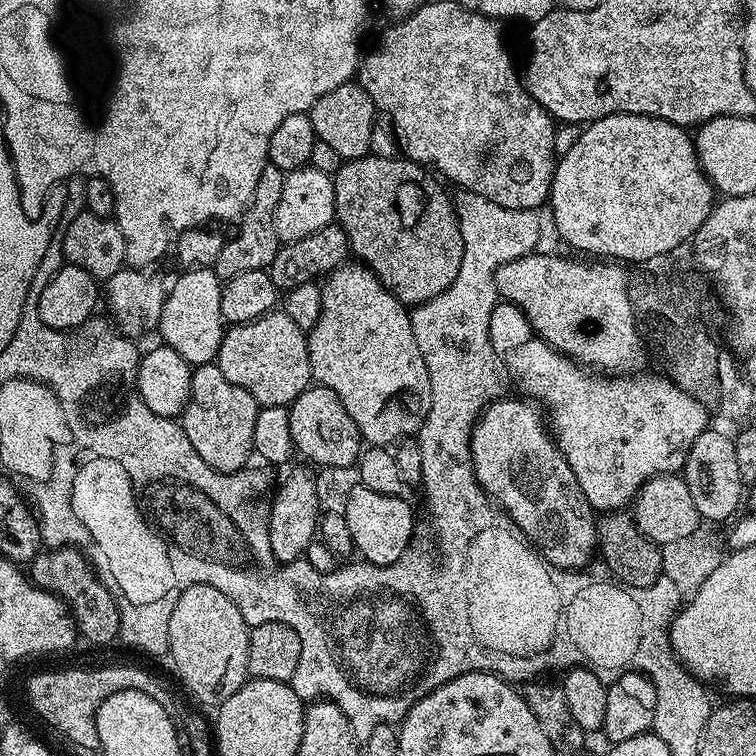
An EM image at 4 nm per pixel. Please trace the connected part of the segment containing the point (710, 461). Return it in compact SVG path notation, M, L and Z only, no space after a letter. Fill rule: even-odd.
M706 430L698 434L698 438L694 438L694 446L690 446L690 454L684 463L682 475L686 486L690 486L690 494L694 497L694 506L698 506L701 521L728 522L741 511L740 500L742 504L746 485L742 482L742 478L738 478L733 437L727 436L724 432L712 431Z

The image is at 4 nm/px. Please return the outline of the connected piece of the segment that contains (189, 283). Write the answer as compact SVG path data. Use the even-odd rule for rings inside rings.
M190 268L167 289L158 335L167 347L193 366L211 364L222 346L226 325L222 318L222 281L212 268Z

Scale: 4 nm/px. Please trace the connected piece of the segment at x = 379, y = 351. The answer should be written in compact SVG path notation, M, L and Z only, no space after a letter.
M345 262L339 268L328 273L320 289L320 297L322 298L322 306L318 314L318 322L313 328L307 329L306 332L313 381L334 390L334 394L338 394L338 398L342 398L342 406L346 406L346 414L350 414L350 418L354 418L361 437L369 445L392 446L405 438L415 437L419 433L420 427L423 426L426 414L430 410L430 394L432 391L430 390L430 374L426 370L426 362L418 350L418 338L414 338L414 326L409 309L390 290L386 290L386 286L382 286L380 279L366 265L359 262Z

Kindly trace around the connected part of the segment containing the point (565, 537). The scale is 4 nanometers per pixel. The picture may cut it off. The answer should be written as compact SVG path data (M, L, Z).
M527 398L515 399L493 399L472 428L476 480L553 569L587 569L598 548L594 509L552 439L545 413Z

